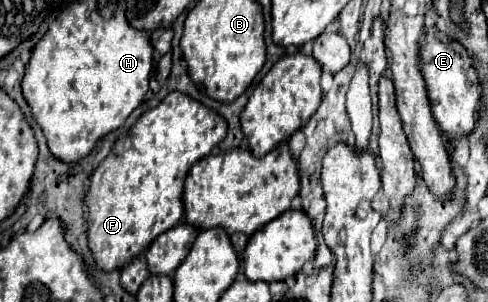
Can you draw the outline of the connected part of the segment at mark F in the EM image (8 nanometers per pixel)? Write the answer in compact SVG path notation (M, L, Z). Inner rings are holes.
M171 92L155 108L143 112L143 116L127 132L127 136L115 144L113 154L95 168L91 188L85 196L91 220L89 248L101 270L109 272L115 268L123 268L131 262L131 258L143 254L159 234L181 222L185 214L183 188L187 172L197 160L211 154L213 148L225 138L225 134L227 120L183 92Z

